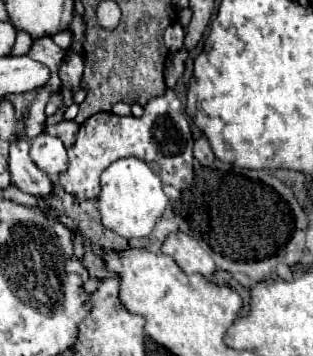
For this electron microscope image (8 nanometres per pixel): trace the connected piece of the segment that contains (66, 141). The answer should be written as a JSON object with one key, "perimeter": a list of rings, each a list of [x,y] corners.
{"perimeter":[[[61,121],[61,123],[57,123],[57,125],[45,127],[45,133],[59,137],[65,147],[71,147],[71,145],[75,143],[77,131],[79,131],[79,125],[77,125],[75,121]]]}

